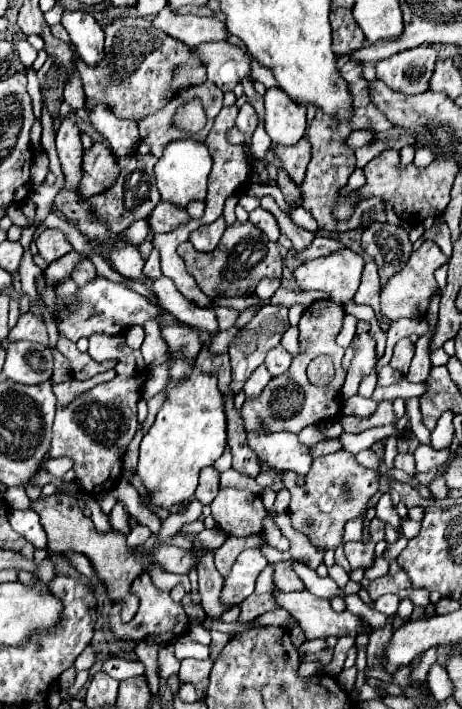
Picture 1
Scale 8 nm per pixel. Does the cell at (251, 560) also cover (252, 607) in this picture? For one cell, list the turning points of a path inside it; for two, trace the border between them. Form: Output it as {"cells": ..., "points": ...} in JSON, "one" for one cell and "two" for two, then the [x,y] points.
{"cells":"two","points":[[240,604],[242,603],[242,601],[244,601],[244,599],[247,599],[254,592],[257,578],[269,564]]}

